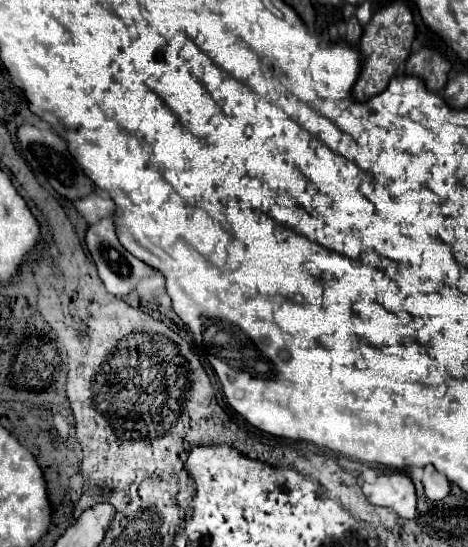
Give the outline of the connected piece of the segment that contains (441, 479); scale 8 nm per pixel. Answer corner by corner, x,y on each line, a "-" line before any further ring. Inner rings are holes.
433,466
423,468
423,488
429,500
443,500
451,490
445,476
441,476

